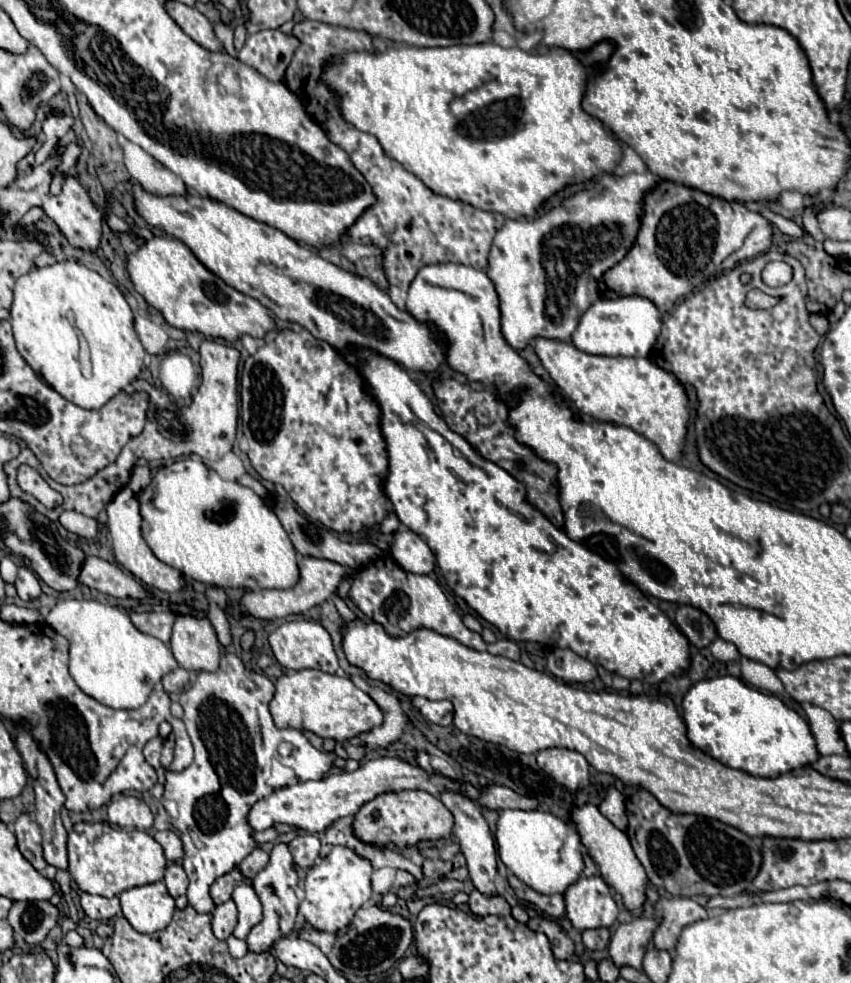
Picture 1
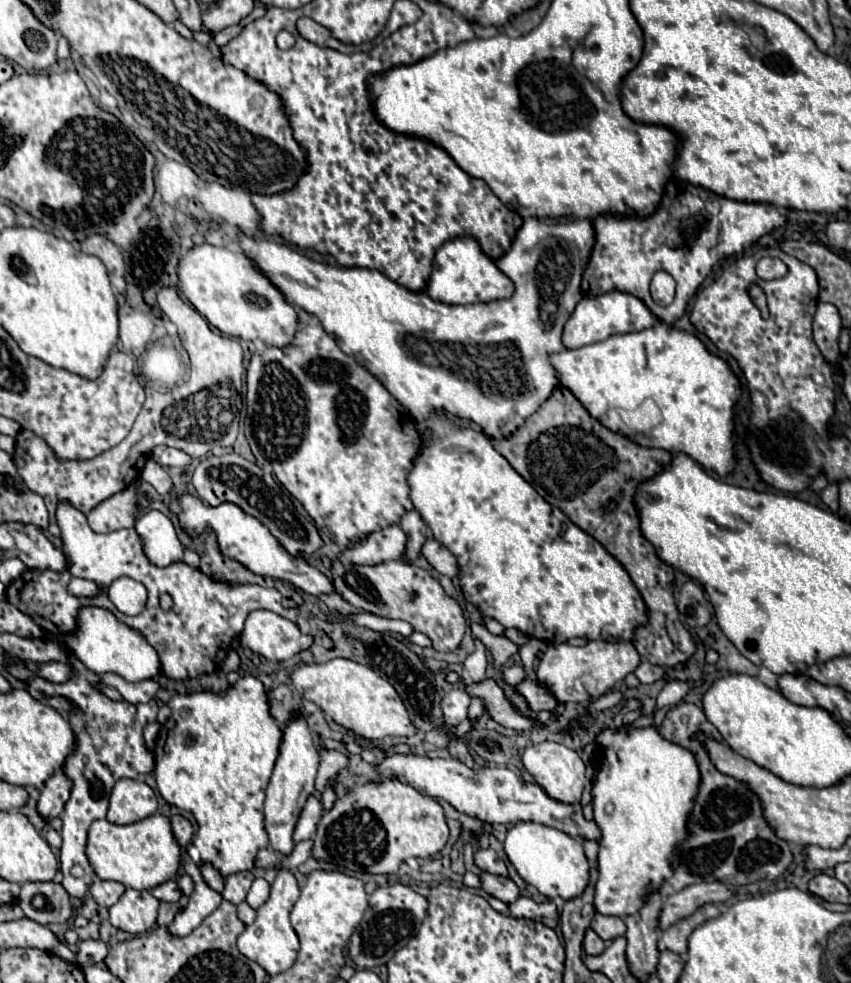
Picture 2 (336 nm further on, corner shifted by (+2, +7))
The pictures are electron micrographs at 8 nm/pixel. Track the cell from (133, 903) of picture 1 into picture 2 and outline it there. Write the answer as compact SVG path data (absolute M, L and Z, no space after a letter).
M126 889L116 905L110 907L110 923L126 933L142 935L156 925L160 901L150 891Z

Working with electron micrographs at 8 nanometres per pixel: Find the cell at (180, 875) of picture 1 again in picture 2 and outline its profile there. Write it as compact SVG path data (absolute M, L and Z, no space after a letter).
M166 881L166 883L162 883L162 885L158 885L158 887L154 887L152 891L150 891L158 901L170 901L170 903L174 903L174 901L178 901L180 899L180 887L178 887L178 883L176 881Z

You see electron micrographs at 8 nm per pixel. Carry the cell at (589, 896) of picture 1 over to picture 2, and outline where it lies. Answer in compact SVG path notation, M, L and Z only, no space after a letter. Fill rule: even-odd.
M622 725L616 729L604 729L596 735L596 747L600 757L600 773L592 783L592 807L594 821L600 827L600 849L598 849L598 883L594 895L594 907L602 915L626 917L640 911L646 895L658 891L662 883L672 875L674 849L688 839L688 819L696 803L700 787L700 771L692 751L680 747L660 735L656 727L636 729L632 725ZM606 803L614 803L614 813L606 815Z

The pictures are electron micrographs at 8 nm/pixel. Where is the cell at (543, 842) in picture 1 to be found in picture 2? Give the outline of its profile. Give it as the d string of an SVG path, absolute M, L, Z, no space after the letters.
M534 821L516 823L506 835L504 851L510 863L516 867L518 875L528 885L534 885L548 899L556 899L556 897L564 901L574 899L586 889L590 881L590 873L588 873L590 867L582 849L582 839L570 837L564 831L546 827L542 823L534 823Z

